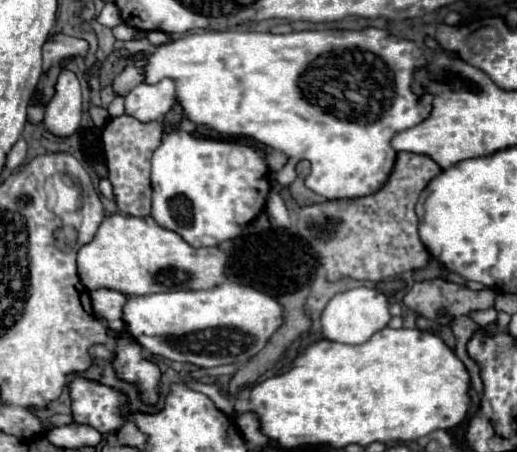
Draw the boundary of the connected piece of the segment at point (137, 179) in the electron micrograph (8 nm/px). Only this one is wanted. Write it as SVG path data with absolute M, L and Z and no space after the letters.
M118 116L108 120L102 132L102 144L106 152L106 164L108 164L108 180L114 186L116 204L124 214L130 216L148 216L150 214L150 158L152 152L160 146L162 140L162 122L148 122L142 124L132 116Z

